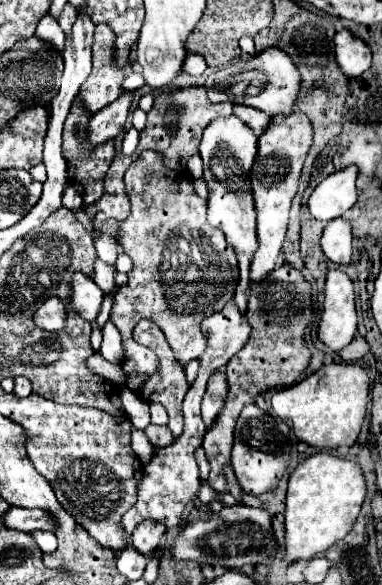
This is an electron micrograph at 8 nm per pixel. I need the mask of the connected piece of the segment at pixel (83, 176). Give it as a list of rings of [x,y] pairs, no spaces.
[[[70,122],[64,124],[62,154],[68,160],[68,180],[74,188],[78,182],[78,192],[84,196],[84,202],[92,204],[102,196],[102,182],[116,154],[114,140],[106,140],[96,148],[82,148],[76,154],[74,130],[76,128],[70,126]]]

